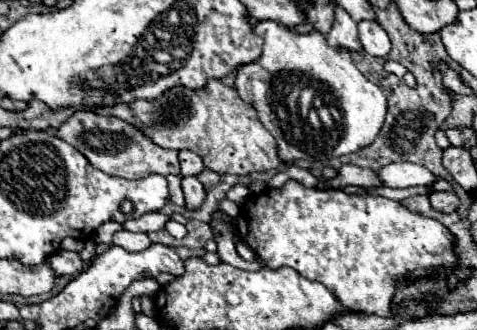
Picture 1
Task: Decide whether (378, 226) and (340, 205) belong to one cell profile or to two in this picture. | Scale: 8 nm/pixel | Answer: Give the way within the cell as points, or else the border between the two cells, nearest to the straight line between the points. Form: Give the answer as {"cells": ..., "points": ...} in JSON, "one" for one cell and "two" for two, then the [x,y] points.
{"cells":"one","points":[[370,220]]}

